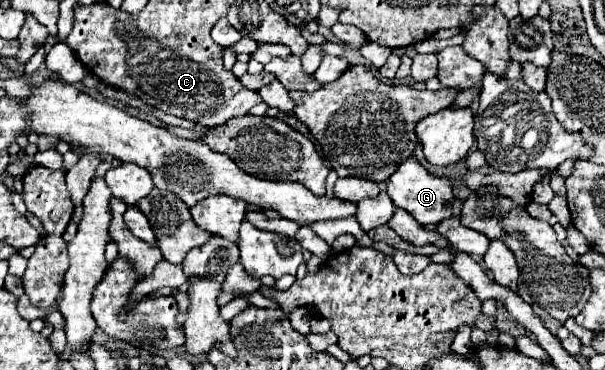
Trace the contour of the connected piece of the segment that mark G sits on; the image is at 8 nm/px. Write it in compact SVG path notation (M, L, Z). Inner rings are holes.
M408 157L386 181L388 183L388 195L392 197L394 205L408 211L418 223L438 223L452 215L452 185L446 177L434 177L430 175L414 157Z

